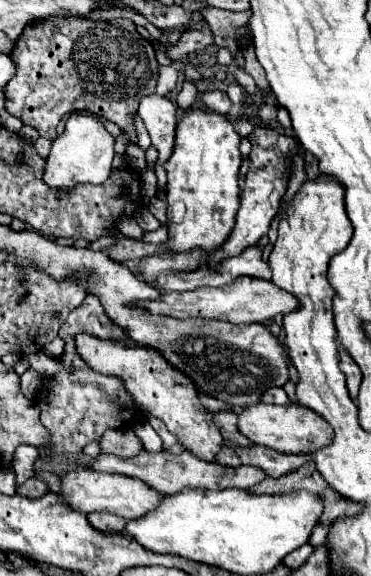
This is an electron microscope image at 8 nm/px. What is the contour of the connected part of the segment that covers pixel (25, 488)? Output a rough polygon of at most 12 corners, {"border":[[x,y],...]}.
{"border":[[30,478],[18,484],[16,492],[38,498],[48,492],[42,480]]}

